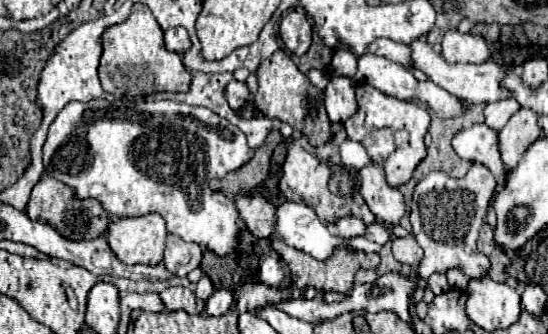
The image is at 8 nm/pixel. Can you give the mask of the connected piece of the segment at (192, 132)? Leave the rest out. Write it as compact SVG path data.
M91 100L91 102L69 102L59 114L57 118L51 122L49 126L49 132L47 132L47 140L43 144L43 166L45 166L45 172L47 176L53 176L57 180L61 180L63 184L67 184L69 188L73 188L75 192L75 198L77 200L85 200L85 198L95 198L101 202L101 206L105 208L105 212L109 212L111 218L123 218L123 216L143 216L147 212L157 212L161 214L161 218L165 220L167 224L167 232L171 234L177 234L181 236L185 242L195 242L203 248L209 248L213 250L215 254L219 256L225 256L225 254L231 254L237 246L237 234L239 234L239 214L235 210L235 204L231 198L223 196L221 192L213 192L209 188L209 182L211 178L221 178L237 168L241 168L247 160L251 158L249 154L249 146L247 146L247 140L245 140L245 134L229 124L227 120L223 122L223 118L207 108L201 108L201 106L189 106L185 102L169 102L169 100L161 100L161 102L147 102L147 100L115 100L115 102L107 102L107 100Z

